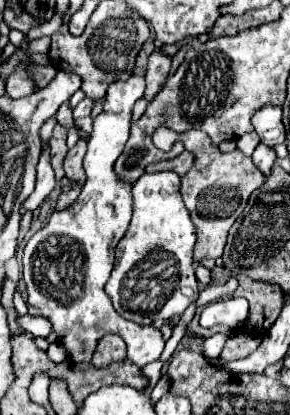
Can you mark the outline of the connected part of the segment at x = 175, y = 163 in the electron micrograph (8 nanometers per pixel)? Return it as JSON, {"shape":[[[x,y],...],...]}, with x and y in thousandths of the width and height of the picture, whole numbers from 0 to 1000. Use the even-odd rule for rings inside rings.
{"shape":[[[628,366],[621,376],[579,386],[579,390],[538,390],[538,395],[517,395],[503,405],[503,414],[545,414],[545,410],[593,410],[607,414],[614,424],[634,424],[669,395],[669,376],[655,366]]]}

